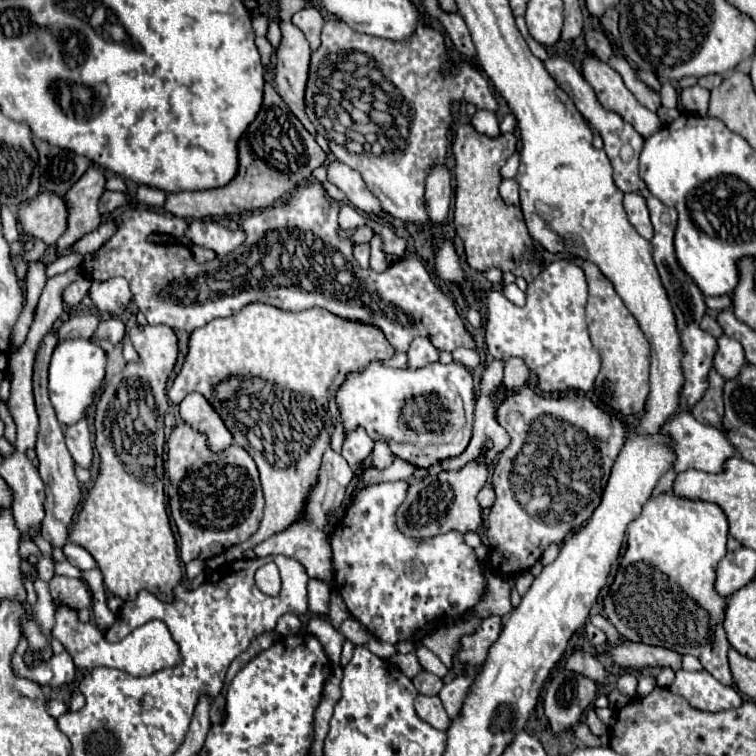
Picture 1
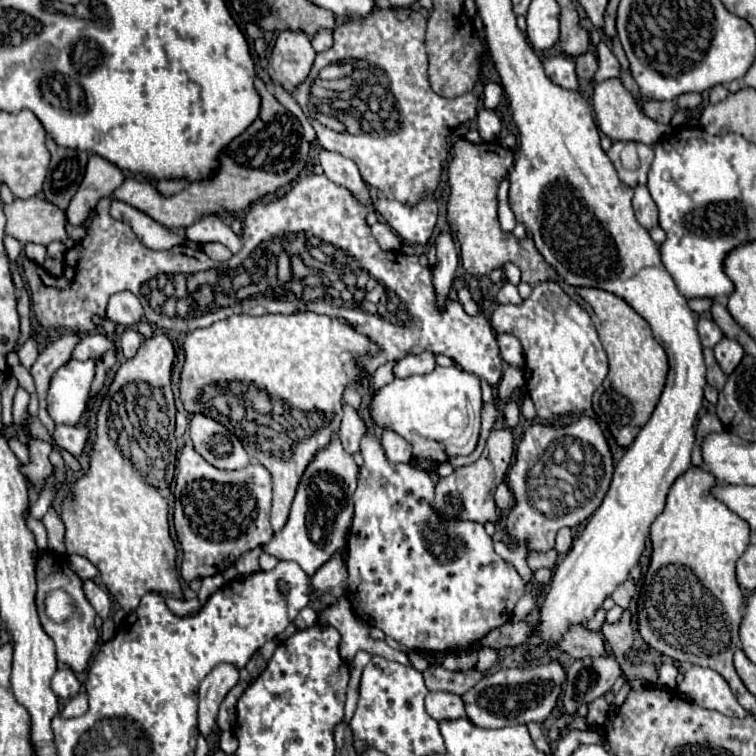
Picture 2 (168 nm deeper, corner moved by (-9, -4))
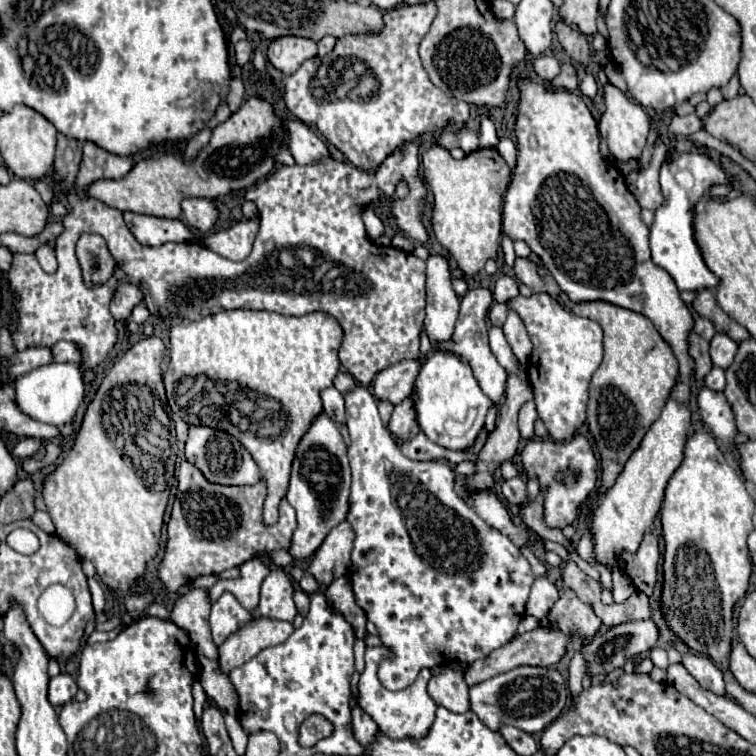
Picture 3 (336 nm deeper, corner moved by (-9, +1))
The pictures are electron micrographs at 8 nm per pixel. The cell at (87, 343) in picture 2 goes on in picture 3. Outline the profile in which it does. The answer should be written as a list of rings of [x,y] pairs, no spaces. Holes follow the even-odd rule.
[[[57,342],[53,346],[53,354],[55,354],[55,362],[75,362],[79,364],[81,362],[81,350],[73,344],[73,342]]]

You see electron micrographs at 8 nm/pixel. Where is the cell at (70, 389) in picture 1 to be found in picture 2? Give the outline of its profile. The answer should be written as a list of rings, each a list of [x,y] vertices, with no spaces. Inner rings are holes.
[[[67,361],[51,377],[47,391],[47,413],[55,423],[75,425],[85,411],[89,387],[95,377],[95,363],[89,361]]]

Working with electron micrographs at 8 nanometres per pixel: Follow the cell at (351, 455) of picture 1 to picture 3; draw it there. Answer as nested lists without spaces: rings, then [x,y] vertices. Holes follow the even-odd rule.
[[[325,388],[321,392],[323,400],[323,412],[335,422],[335,424],[345,424],[345,398],[337,388]]]

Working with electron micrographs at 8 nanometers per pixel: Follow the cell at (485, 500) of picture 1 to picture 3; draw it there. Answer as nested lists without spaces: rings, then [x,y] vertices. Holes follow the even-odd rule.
[[[515,476],[515,478],[511,478],[511,480],[503,480],[503,484],[501,484],[501,494],[503,494],[503,498],[505,498],[507,504],[511,504],[511,506],[521,504],[521,502],[525,500],[525,494],[527,494],[527,490],[525,490],[525,480],[519,478],[519,476]]]

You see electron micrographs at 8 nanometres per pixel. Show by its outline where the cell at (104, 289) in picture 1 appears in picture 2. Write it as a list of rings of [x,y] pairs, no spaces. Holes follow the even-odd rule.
[[[121,291],[111,297],[107,307],[107,319],[117,325],[131,327],[143,319],[143,307],[131,291]]]

